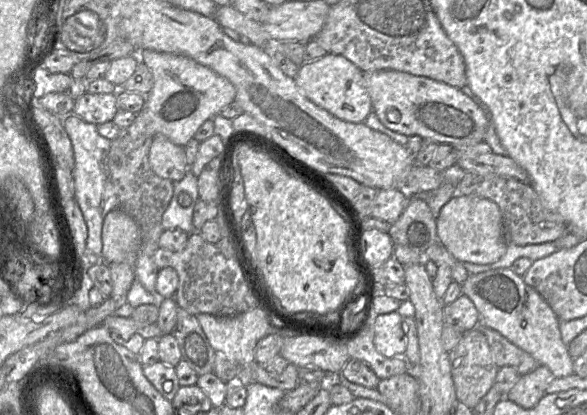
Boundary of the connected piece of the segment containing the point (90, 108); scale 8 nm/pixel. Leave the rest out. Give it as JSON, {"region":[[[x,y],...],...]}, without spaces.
{"region":[[[86,92],[74,101],[73,114],[96,125],[112,121],[117,111],[115,93]]]}

